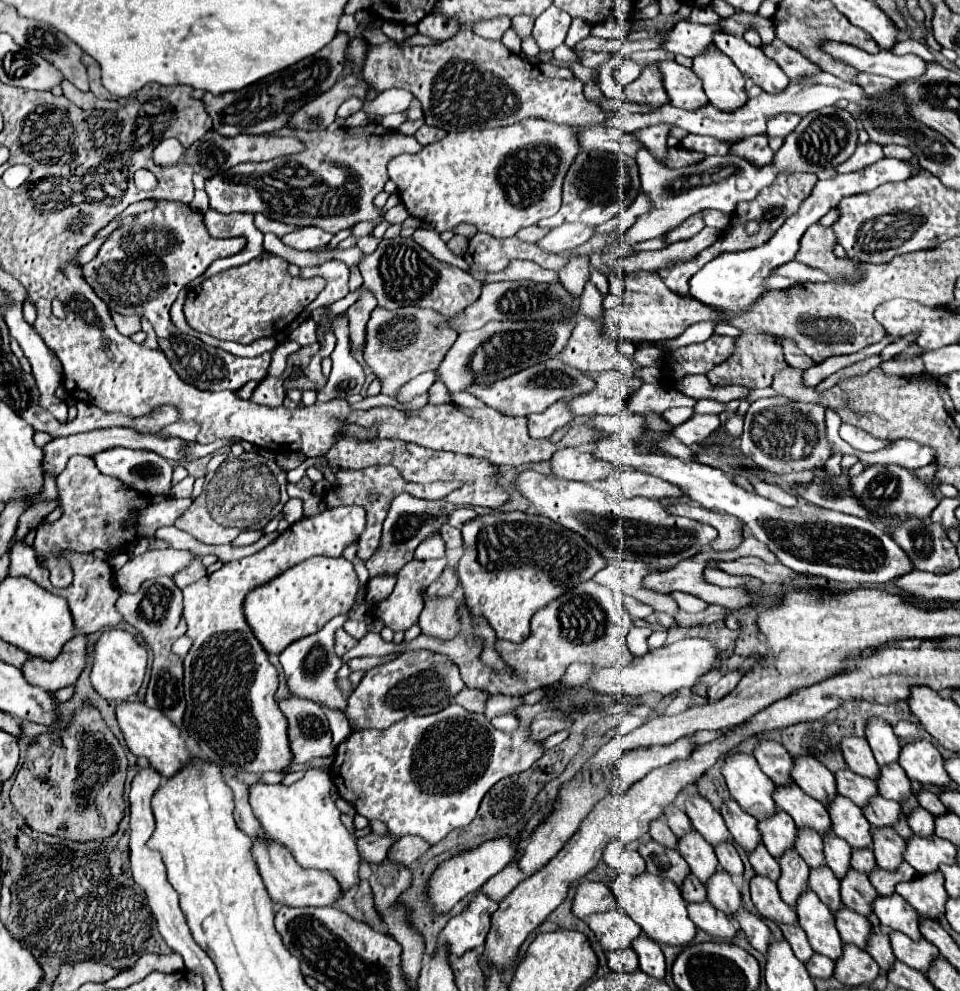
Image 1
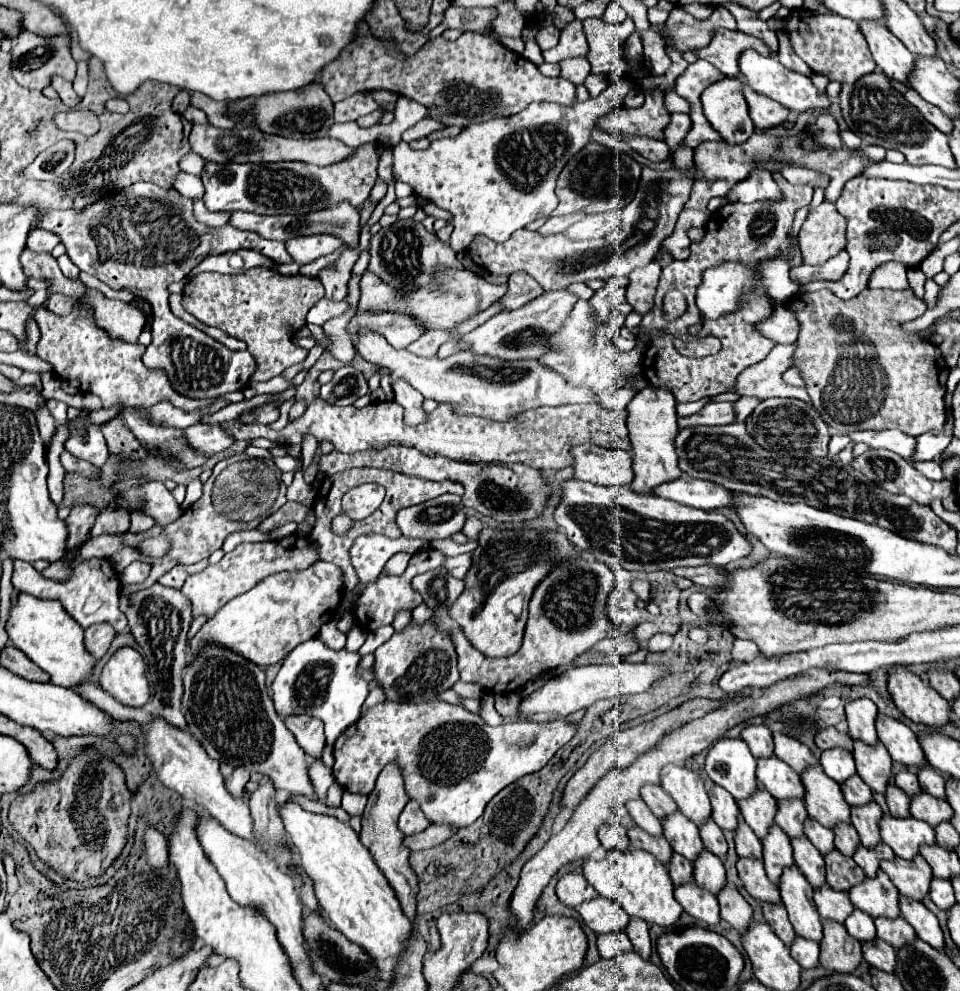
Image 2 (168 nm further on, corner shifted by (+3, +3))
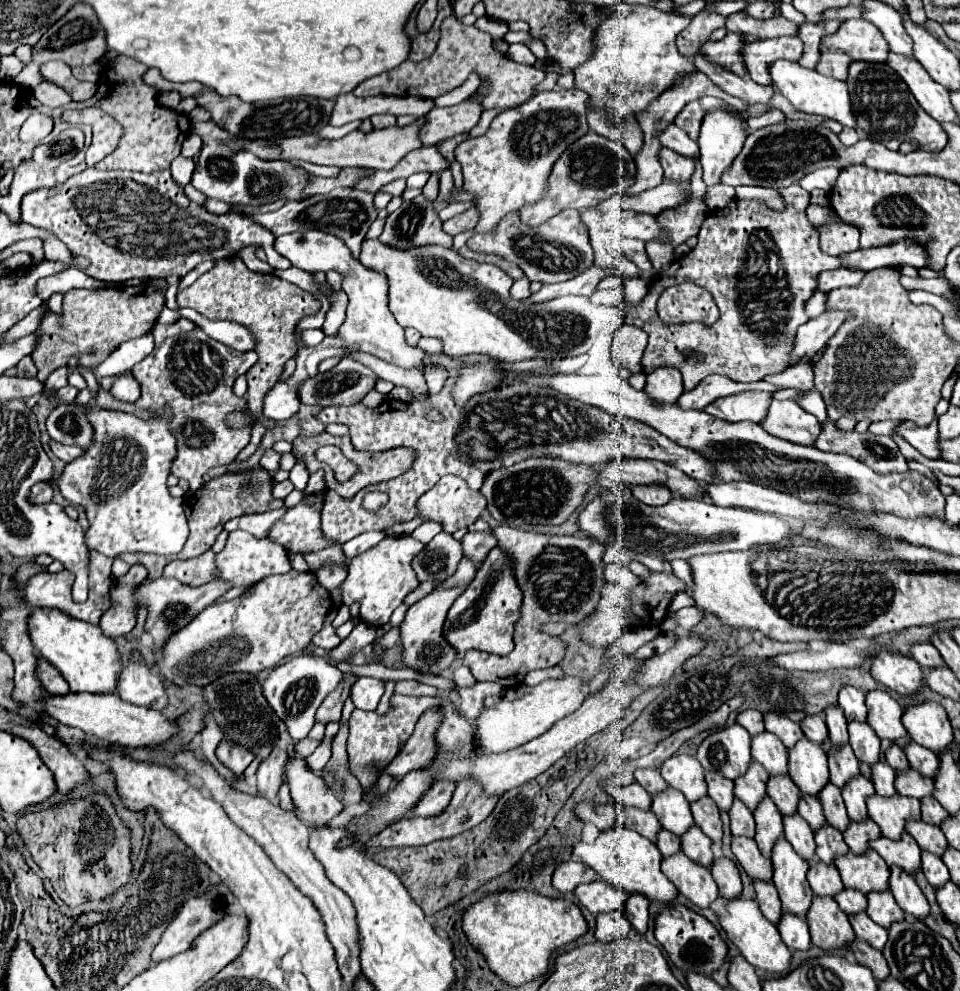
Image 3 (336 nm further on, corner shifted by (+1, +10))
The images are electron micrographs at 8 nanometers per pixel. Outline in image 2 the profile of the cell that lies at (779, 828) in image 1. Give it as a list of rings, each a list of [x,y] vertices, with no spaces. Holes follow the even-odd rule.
[[[758,787],[750,799],[742,799],[738,801],[738,809],[744,817],[744,821],[754,829],[754,833],[762,839],[768,831],[768,827],[774,823],[774,815],[778,811],[776,807],[776,799],[764,789],[764,787]]]

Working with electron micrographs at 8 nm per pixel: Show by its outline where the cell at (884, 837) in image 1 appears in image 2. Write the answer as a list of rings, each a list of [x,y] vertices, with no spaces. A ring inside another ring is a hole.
[[[876,801],[850,807],[850,821],[856,827],[856,831],[860,835],[860,843],[864,847],[872,847],[874,843],[880,843],[880,835],[878,835],[880,817],[882,817],[882,809]]]

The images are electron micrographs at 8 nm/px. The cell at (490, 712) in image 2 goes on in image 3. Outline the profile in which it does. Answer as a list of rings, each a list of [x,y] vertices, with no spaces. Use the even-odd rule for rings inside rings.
[[[476,682],[476,686],[472,688],[460,688],[460,696],[462,696],[460,712],[470,722],[474,722],[480,716],[480,712],[484,712],[484,698],[502,696],[502,694],[504,694],[504,688],[492,682]]]

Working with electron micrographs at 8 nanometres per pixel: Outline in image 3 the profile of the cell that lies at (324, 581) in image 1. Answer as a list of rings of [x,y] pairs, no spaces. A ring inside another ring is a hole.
[[[290,570],[286,574],[268,576],[242,596],[204,608],[186,628],[168,640],[158,656],[158,666],[162,674],[178,686],[204,686],[220,674],[256,674],[264,668],[274,668],[282,658],[308,648],[312,636],[320,632],[330,608],[330,592],[310,570]]]

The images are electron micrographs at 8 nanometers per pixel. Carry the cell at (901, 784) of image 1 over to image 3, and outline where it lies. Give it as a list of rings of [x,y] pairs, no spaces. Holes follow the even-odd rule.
[[[848,722],[850,732],[850,746],[860,762],[866,762],[868,766],[874,766],[880,760],[880,738],[868,724],[862,722]]]

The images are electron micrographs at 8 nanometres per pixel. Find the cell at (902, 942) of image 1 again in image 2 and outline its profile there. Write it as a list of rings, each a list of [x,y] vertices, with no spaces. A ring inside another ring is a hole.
[[[876,917],[874,925],[876,925],[876,935],[896,949],[902,947],[902,943],[910,943],[910,939],[916,937],[910,923],[906,923],[902,917],[896,917],[896,919]]]

